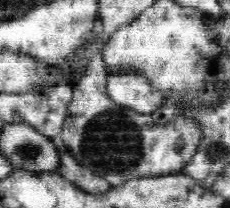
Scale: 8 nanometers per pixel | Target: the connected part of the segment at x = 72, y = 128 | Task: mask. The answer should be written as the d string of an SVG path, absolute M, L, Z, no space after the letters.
M101 51L83 65L83 73L73 85L68 115L58 141L85 167L117 186L131 179L179 173L195 156L203 137L195 119L177 115L167 124L155 124L150 114L115 104L106 91L110 74Z

